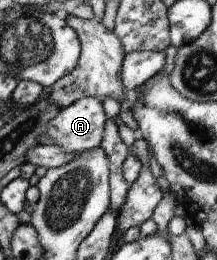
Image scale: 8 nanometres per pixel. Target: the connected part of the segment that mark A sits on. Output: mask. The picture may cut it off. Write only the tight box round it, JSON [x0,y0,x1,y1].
[46,96,107,154]

